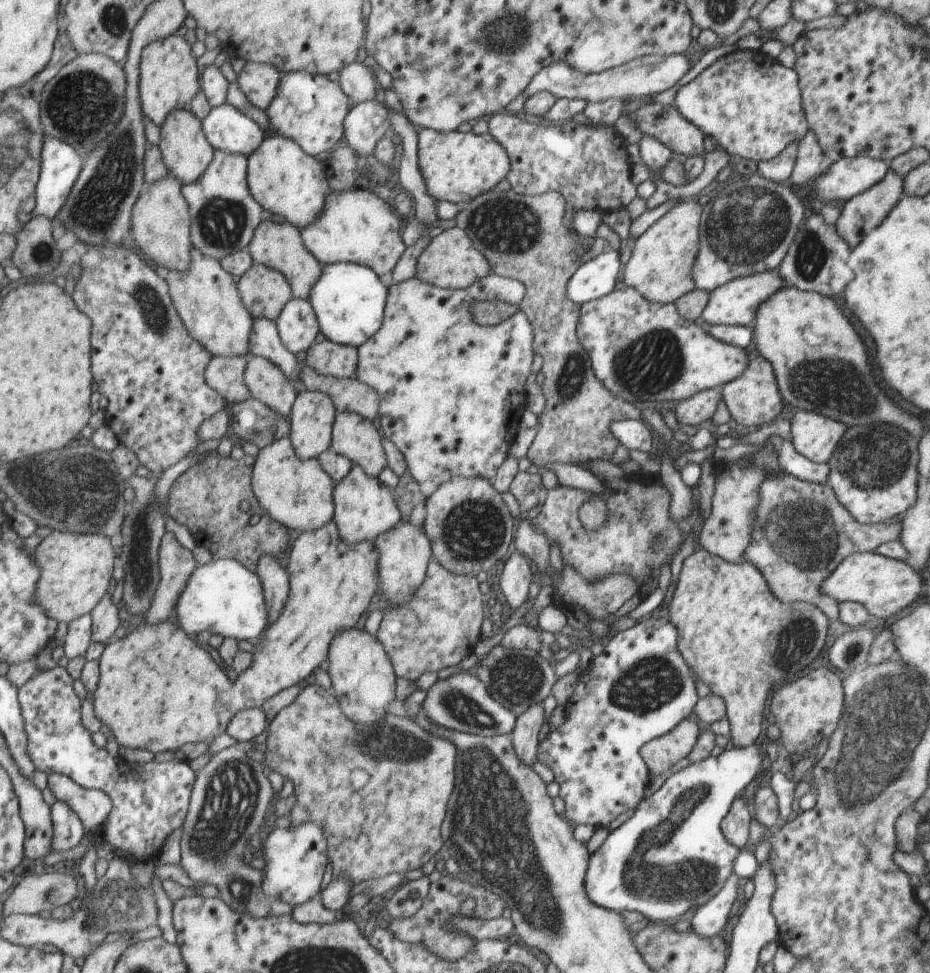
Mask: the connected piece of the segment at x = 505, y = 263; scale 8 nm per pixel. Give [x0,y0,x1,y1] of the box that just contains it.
[455,188,622,466]

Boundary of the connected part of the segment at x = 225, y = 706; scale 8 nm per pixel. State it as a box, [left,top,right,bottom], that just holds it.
[95,520,378,752]

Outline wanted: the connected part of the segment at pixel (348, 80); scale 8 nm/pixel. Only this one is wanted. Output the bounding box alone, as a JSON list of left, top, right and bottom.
[339,62,379,105]

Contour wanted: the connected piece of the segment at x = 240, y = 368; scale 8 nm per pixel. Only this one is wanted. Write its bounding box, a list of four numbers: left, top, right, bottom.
[207,354,254,407]

